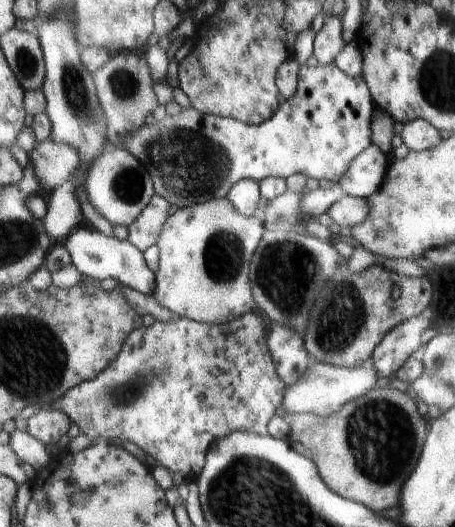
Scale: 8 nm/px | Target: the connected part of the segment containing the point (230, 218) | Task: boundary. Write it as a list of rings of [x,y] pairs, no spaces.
[[[226,197],[179,208],[169,215],[158,235],[159,263],[152,296],[173,314],[208,324],[224,324],[249,314],[257,307],[250,283],[251,258],[266,230],[265,223],[253,215],[239,213]]]

